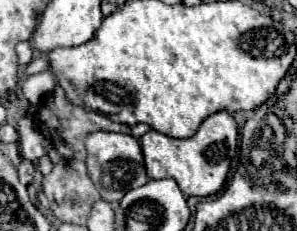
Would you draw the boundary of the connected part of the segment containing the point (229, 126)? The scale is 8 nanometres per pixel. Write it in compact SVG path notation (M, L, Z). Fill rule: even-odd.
M220 110L216 114L210 114L200 124L198 132L190 138L170 138L166 134L150 130L140 138L140 142L144 152L146 174L150 178L174 178L182 194L186 196L212 196L222 190L230 172L232 158L238 152L238 124L230 112Z

